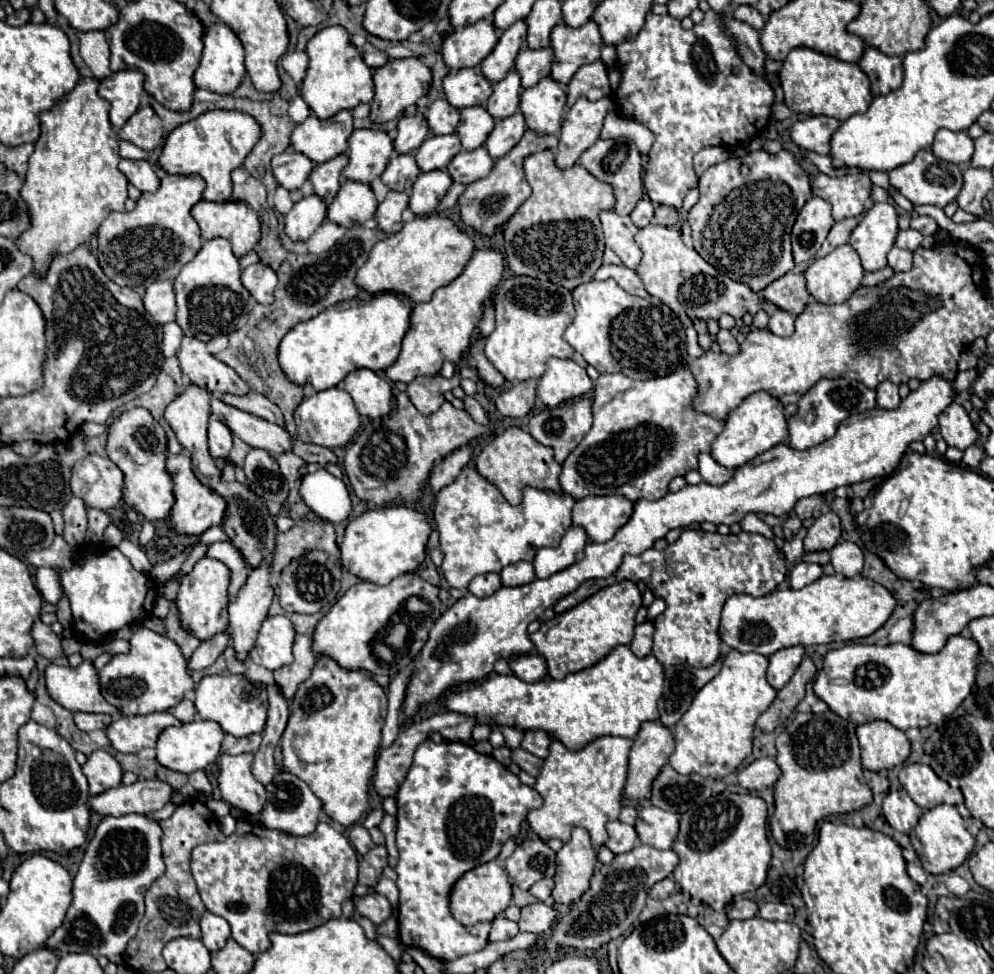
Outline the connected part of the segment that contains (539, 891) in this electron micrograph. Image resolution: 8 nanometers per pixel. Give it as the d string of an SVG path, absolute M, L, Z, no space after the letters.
M542 878L542 880L538 880L538 882L530 888L530 894L536 896L538 900L546 902L546 900L552 896L552 890L554 890L554 880L552 880L552 878Z

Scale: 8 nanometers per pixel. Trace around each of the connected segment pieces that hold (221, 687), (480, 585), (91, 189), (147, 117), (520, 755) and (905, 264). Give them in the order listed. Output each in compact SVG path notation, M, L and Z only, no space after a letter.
M220 674L220 676L204 676L196 688L196 710L204 720L214 720L222 726L224 732L232 736L248 736L254 732L262 732L268 718L268 690L262 682L252 684L244 676Z
M480 574L470 582L468 592L472 592L478 598L486 598L486 596L494 594L494 590L498 590L498 588L500 588L498 574Z
M80 78L74 90L70 90L62 100L56 102L52 110L46 110L40 114L40 126L42 134L36 140L34 152L28 160L28 172L24 186L20 190L22 198L26 200L32 216L32 228L26 230L16 242L20 250L26 250L36 262L36 272L44 272L50 258L54 254L66 254L74 250L74 246L88 242L90 236L98 230L102 220L112 212L112 210L124 210L124 202L128 198L126 186L128 180L126 176L118 170L120 154L118 154L118 138L112 130L108 110L110 102L98 96L98 78Z
M142 106L120 130L120 140L132 142L138 148L152 152L162 140L162 122L150 106Z
M522 748L512 750L512 760L514 760L522 770L526 770L526 772L532 774L532 776L538 776L540 770L542 770L542 766L544 766L544 760L542 760L542 758L538 758L538 756L522 750Z
M894 246L894 248L888 252L888 266L890 266L894 272L906 272L906 270L910 270L910 266L912 266L912 252Z

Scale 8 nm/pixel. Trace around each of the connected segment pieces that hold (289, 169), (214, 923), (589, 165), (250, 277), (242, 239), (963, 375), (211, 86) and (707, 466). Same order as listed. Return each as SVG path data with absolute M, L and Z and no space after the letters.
M288 148L282 154L272 158L272 172L278 184L288 190L300 188L308 180L312 168L314 168L314 162L302 152L296 152L294 148Z
M206 912L200 920L200 926L202 926L202 942L210 952L216 952L226 946L230 938L230 924L222 916Z
M608 138L608 140L598 140L594 146L590 146L578 160L590 174L594 174L598 180L612 184L614 194L616 194L616 208L614 212L620 216L628 216L638 200L642 198L642 154L638 152L636 144L632 138Z
M256 262L242 270L242 284L248 288L248 292L254 296L256 302L272 304L278 276L268 264Z
M200 200L192 210L204 240L226 238L238 258L252 252L260 242L260 218L246 202L208 202Z
M966 370L966 372L960 372L954 380L954 392L960 394L960 392L966 392L970 388L970 384L976 380L978 372L976 370Z
M224 22L210 24L206 28L206 34L204 34L204 52L202 52L200 66L194 74L194 84L198 88L206 88L212 92L230 94L238 88L244 74L246 74L246 70L244 70L244 48L242 48L242 42L236 36L236 32Z
M708 452L698 456L698 464L700 464L698 472L700 472L702 480L708 484L726 484L732 478L732 470L720 466Z

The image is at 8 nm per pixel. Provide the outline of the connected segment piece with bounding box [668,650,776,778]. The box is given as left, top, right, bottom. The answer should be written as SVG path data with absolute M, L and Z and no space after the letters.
M730 650L718 676L694 696L688 712L674 726L676 746L668 764L676 772L724 778L750 756L754 722L776 698L776 690L766 682L768 664L762 654Z

